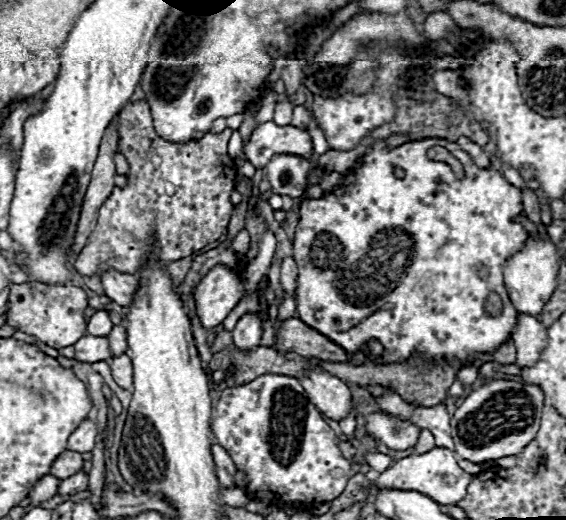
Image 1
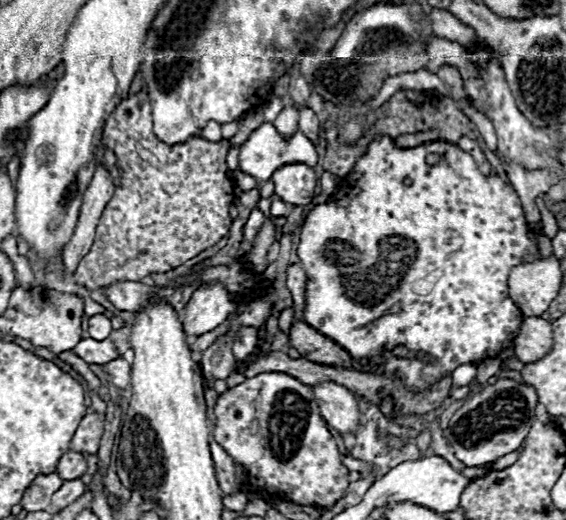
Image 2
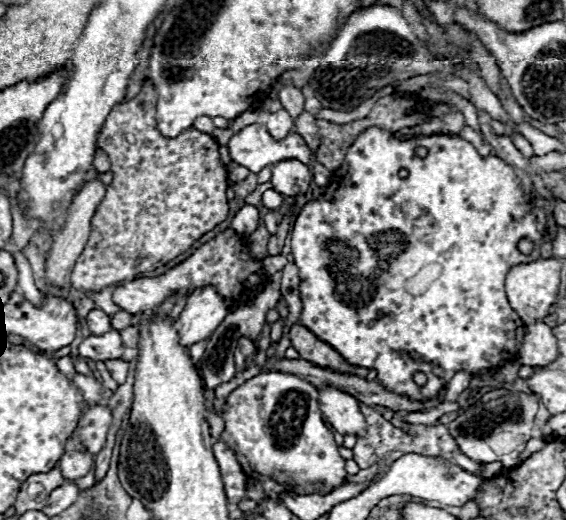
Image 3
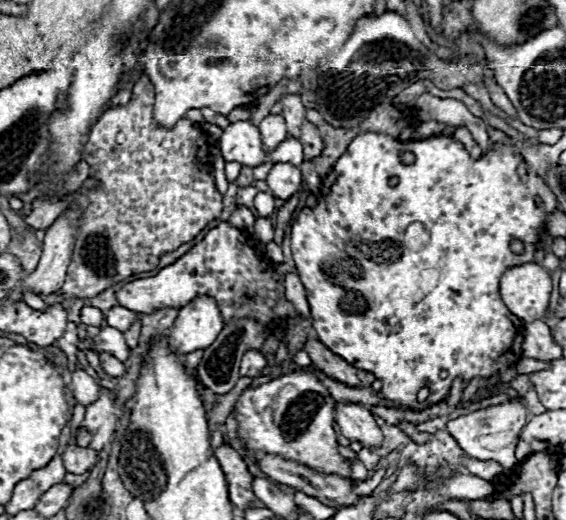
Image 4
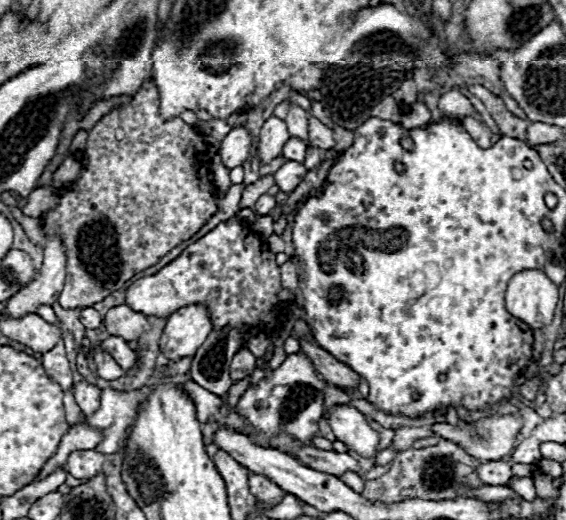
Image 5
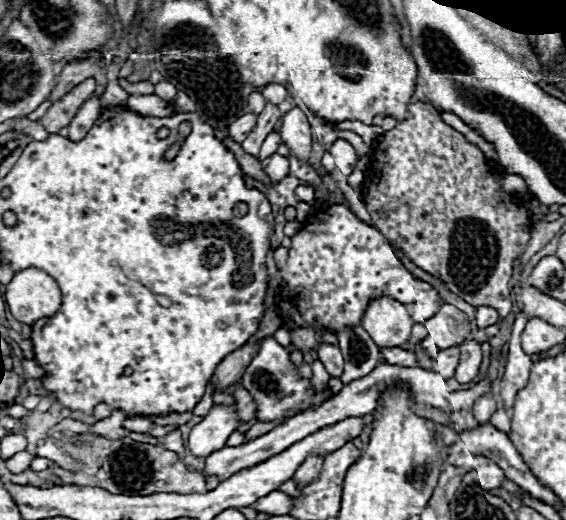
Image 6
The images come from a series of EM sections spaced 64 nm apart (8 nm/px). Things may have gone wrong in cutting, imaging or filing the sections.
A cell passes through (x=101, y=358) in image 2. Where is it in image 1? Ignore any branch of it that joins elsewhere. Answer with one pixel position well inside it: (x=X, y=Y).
(x=90, y=349)

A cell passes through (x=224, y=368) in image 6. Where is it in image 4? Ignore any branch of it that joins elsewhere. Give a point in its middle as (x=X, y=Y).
(x=333, y=365)

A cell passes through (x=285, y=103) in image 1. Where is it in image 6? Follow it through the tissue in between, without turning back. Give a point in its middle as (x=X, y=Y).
(x=295, y=132)

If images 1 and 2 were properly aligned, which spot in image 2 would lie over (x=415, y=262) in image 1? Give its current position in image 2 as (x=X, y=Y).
(x=422, y=265)

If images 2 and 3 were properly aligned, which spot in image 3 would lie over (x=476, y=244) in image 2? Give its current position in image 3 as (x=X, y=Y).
(x=472, y=236)

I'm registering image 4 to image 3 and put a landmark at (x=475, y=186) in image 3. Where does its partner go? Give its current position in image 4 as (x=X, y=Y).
(x=464, y=192)

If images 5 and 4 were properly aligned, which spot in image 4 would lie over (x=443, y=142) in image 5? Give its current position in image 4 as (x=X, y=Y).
(x=436, y=150)

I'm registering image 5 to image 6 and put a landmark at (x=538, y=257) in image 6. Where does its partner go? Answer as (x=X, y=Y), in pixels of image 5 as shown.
(x=31, y=252)

